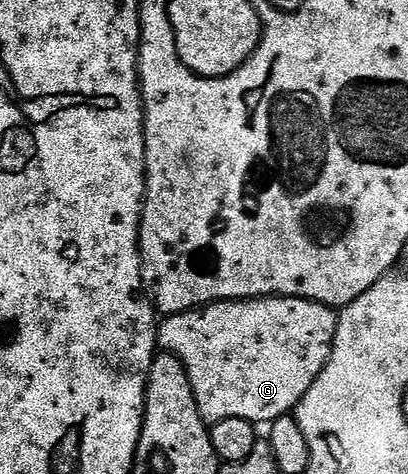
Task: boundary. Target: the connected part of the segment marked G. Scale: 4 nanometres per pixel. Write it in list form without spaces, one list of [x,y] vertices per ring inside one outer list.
[[[299,296],[221,300],[192,312],[165,316],[157,330],[162,353],[177,356],[187,370],[206,425],[227,418],[272,422],[288,416],[329,360],[338,313]]]

